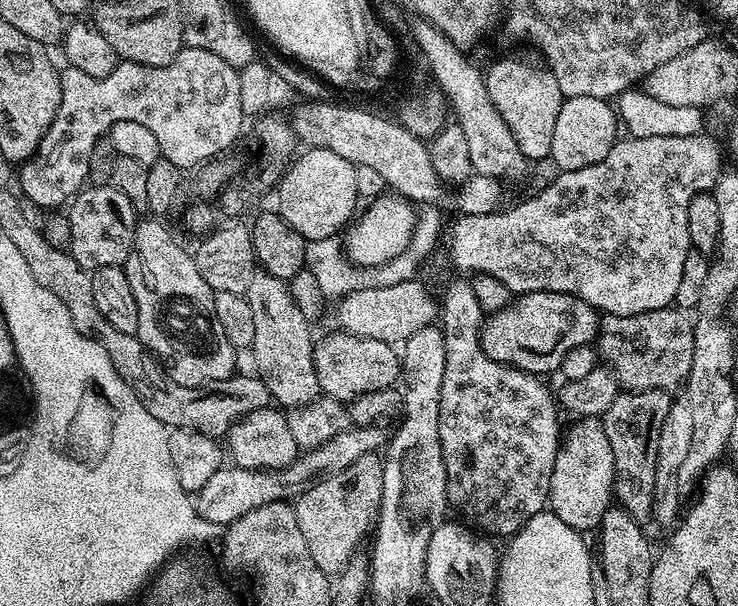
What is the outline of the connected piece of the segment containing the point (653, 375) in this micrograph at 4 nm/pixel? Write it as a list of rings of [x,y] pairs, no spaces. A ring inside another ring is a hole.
[[[675,306],[662,310],[650,310],[646,314],[633,316],[605,315],[598,333],[598,352],[603,363],[616,374],[617,380],[627,391],[645,392],[646,390],[662,390],[669,394],[685,383],[690,374],[690,362],[694,354],[693,321],[687,320],[685,313]]]

